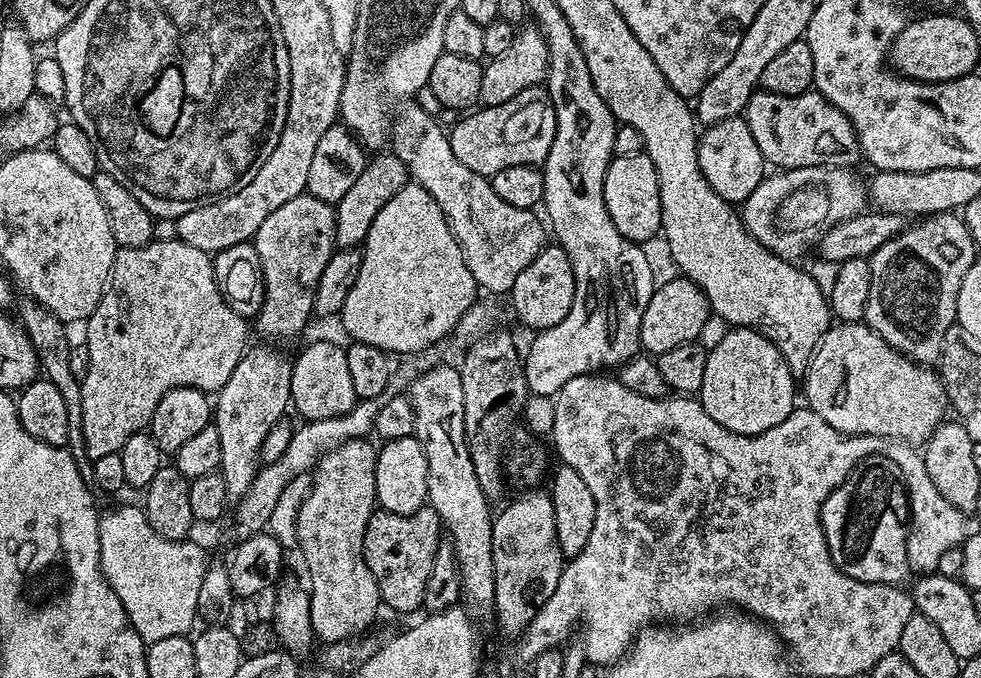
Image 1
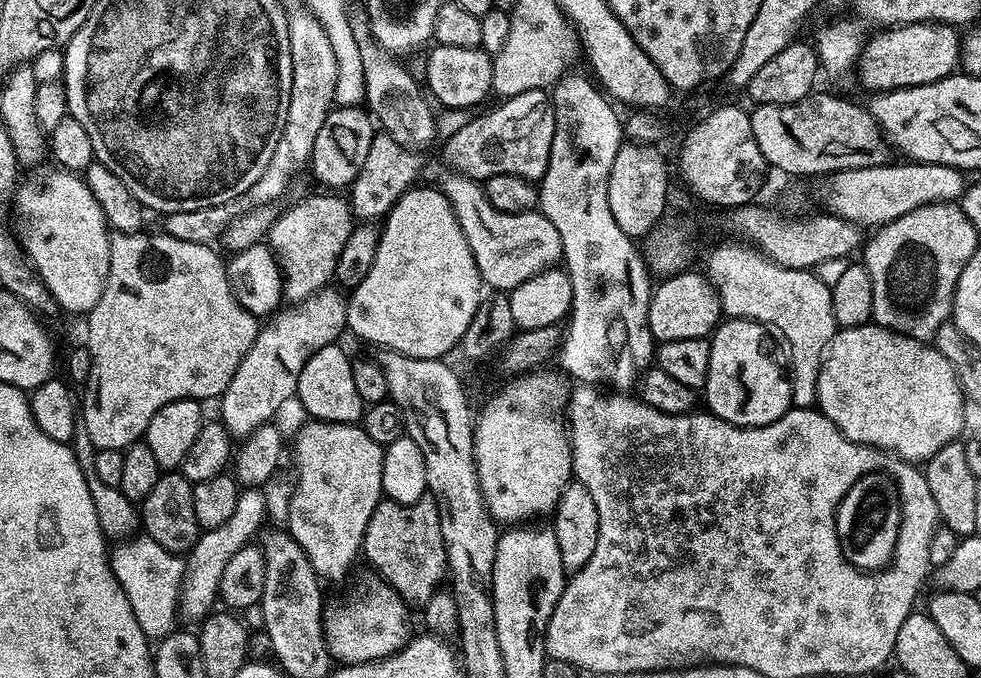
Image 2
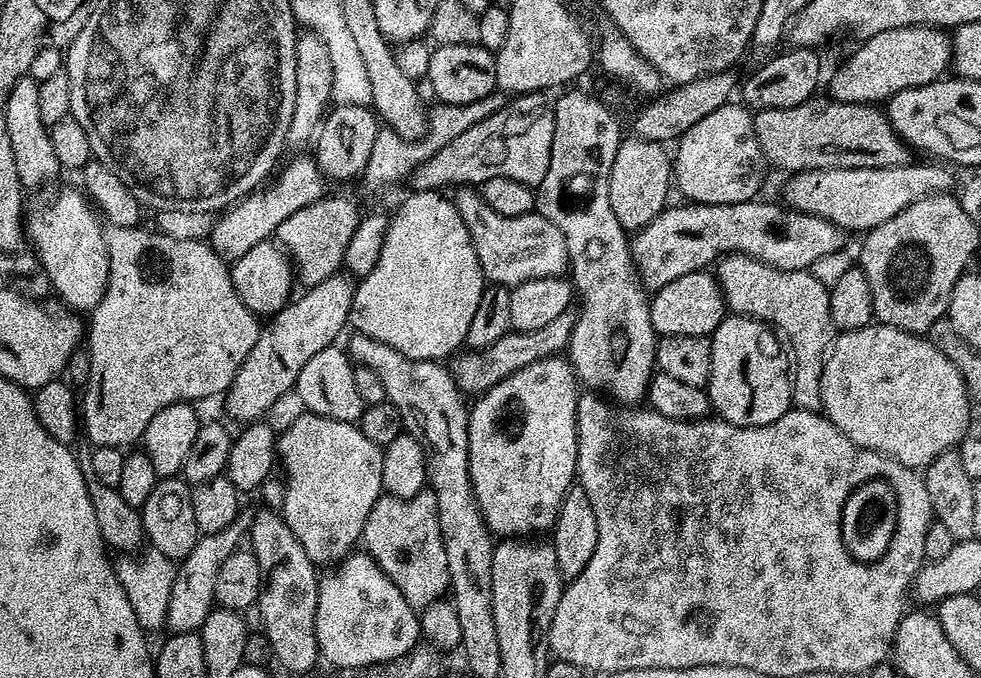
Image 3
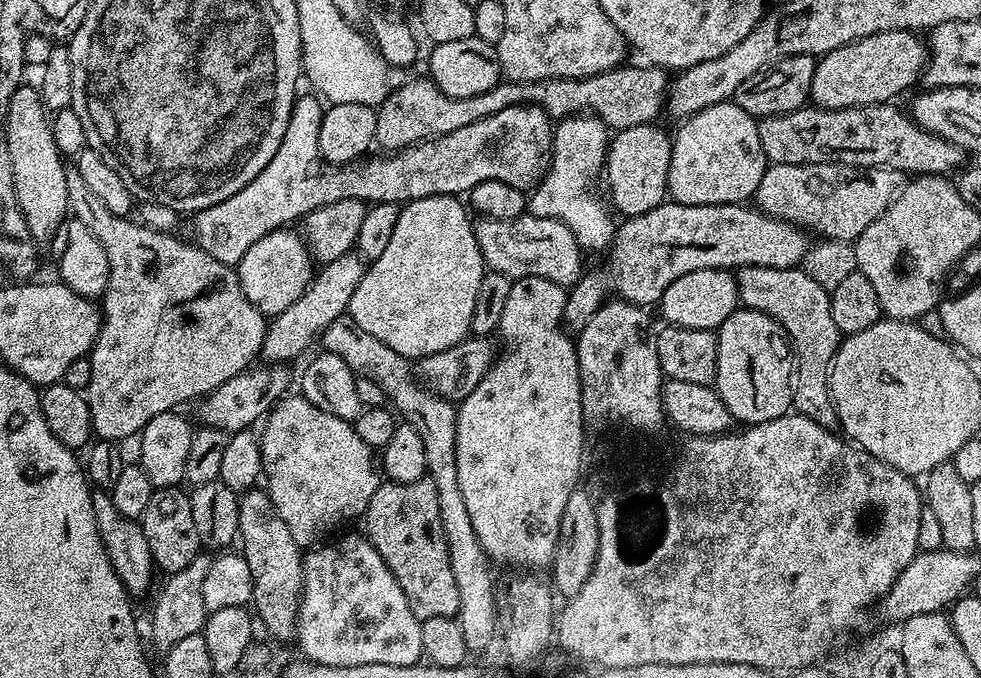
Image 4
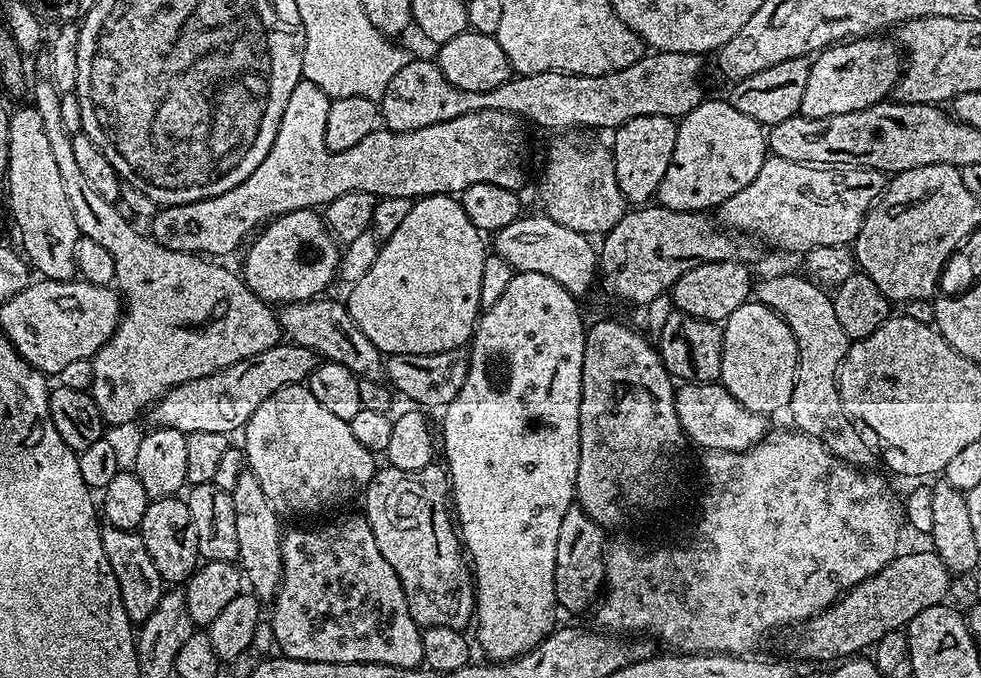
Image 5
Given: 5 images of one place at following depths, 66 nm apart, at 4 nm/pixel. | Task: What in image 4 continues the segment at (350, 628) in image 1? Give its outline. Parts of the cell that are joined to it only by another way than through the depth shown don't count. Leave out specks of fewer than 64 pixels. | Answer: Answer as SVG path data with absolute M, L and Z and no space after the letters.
M289 394L267 413L263 424L264 429L259 429L258 435L262 472L266 480L268 476L266 491L274 502L274 510L278 510L290 534L294 534L296 544L319 545L327 537L324 535L334 531L339 524L355 516L356 519L363 517L370 498L374 498L374 490L378 490L382 483L382 472L377 457L376 460L372 457L375 456L374 450L358 438L355 427L349 421L334 418L334 414L326 414L326 410L318 410L318 406L314 406L314 402L307 400L303 394Z

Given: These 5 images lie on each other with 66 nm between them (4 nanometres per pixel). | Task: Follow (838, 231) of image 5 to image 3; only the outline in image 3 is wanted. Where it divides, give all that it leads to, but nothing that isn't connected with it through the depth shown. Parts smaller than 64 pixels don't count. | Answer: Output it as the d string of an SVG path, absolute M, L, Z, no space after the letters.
M909 162L893 168L815 168L794 172L785 179L788 181L784 184L783 203L795 211L826 218L826 222L834 222L849 233L864 234L906 210L906 206L951 189L949 169L940 162L928 163L932 164Z

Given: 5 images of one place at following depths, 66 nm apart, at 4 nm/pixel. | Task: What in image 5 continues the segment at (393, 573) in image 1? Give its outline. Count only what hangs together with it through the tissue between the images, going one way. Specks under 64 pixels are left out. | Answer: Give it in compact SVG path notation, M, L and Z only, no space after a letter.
M436 462L413 472L384 466L368 483L362 499L362 512L368 517L370 530L374 530L374 542L378 542L382 558L386 558L390 566L394 566L394 574L398 574L402 582L402 590L406 594L406 610L410 610L410 618L414 618L414 622L422 630L434 626L467 629L467 624L469 627L473 623L476 614L476 585L474 572L466 559L466 549L454 519L447 471Z

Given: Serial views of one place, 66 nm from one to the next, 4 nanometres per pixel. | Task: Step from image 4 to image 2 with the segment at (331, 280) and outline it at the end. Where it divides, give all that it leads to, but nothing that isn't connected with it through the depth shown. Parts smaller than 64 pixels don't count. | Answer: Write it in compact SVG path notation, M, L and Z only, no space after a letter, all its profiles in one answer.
M332 286L289 308L292 309L277 311L265 323L269 324L257 331L246 358L242 358L238 370L234 370L234 378L230 378L230 386L219 397L219 419L233 437L248 437L258 426L269 423L275 417L272 415L296 396L302 366L318 350L337 343L341 339L340 331L345 331L348 322L345 293Z

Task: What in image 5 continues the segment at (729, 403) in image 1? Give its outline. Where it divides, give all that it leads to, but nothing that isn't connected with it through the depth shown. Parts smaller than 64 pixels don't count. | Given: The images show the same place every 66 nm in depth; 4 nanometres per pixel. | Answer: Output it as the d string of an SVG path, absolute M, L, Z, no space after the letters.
M749 302L738 306L734 314L723 321L724 345L722 346L722 370L719 383L746 410L765 414L783 413L794 394L796 363L799 346L790 334L790 326L777 312L759 302Z

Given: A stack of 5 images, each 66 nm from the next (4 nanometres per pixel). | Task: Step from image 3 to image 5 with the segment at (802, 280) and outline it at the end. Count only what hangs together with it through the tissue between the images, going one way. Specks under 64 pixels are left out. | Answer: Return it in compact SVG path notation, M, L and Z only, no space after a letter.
M807 275L768 276L757 283L754 296L759 303L774 310L790 326L794 342L799 346L796 363L794 394L786 409L792 415L795 431L804 432L810 438L818 438L838 458L853 464L861 470L871 469L878 456L872 453L870 445L864 441L865 433L854 423L844 408L840 397L840 364L846 358L850 343L846 330L834 315L832 297L823 287Z

